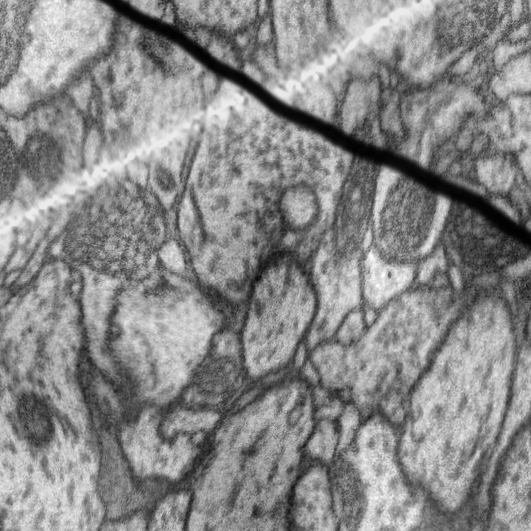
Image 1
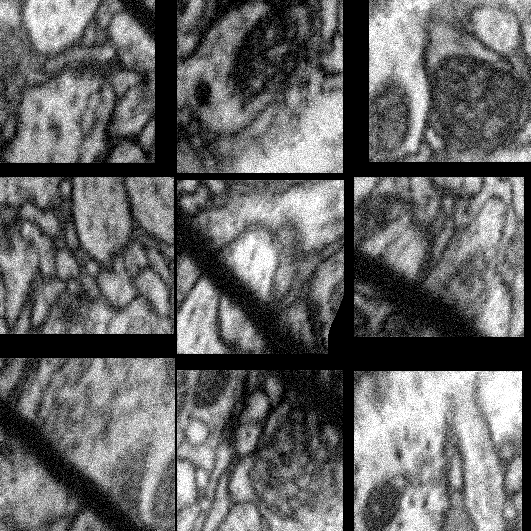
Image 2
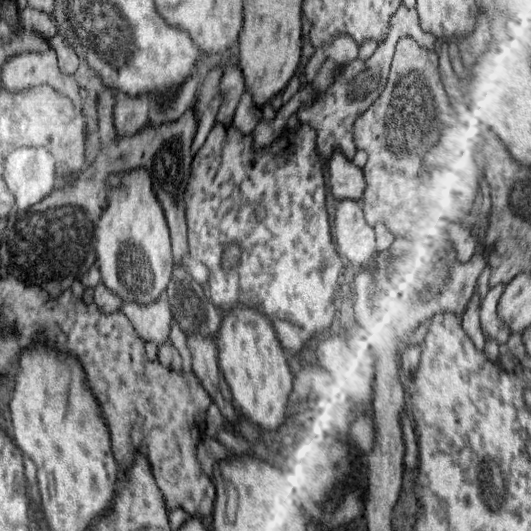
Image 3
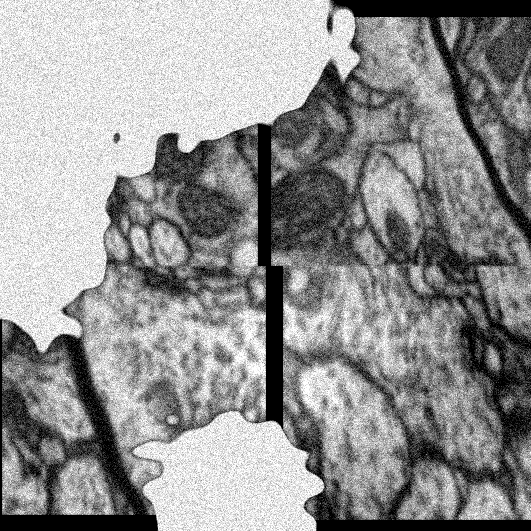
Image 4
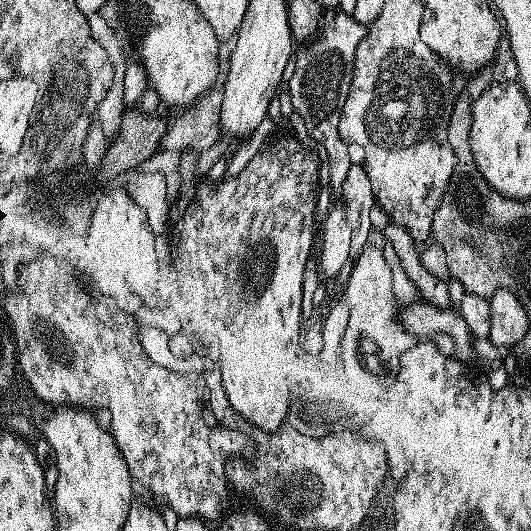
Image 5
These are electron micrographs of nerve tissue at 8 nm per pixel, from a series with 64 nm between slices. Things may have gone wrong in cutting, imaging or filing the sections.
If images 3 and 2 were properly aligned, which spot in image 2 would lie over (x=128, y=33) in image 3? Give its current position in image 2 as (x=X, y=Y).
(x=236, y=60)

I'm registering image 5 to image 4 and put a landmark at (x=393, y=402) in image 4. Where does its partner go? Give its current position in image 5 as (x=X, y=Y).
(x=126, y=449)

